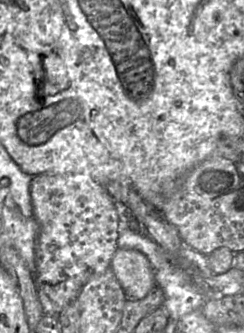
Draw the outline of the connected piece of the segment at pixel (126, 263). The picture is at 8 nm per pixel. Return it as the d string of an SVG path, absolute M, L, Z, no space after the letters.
M117 248L110 268L129 300L146 297L156 285L153 267L140 251Z

